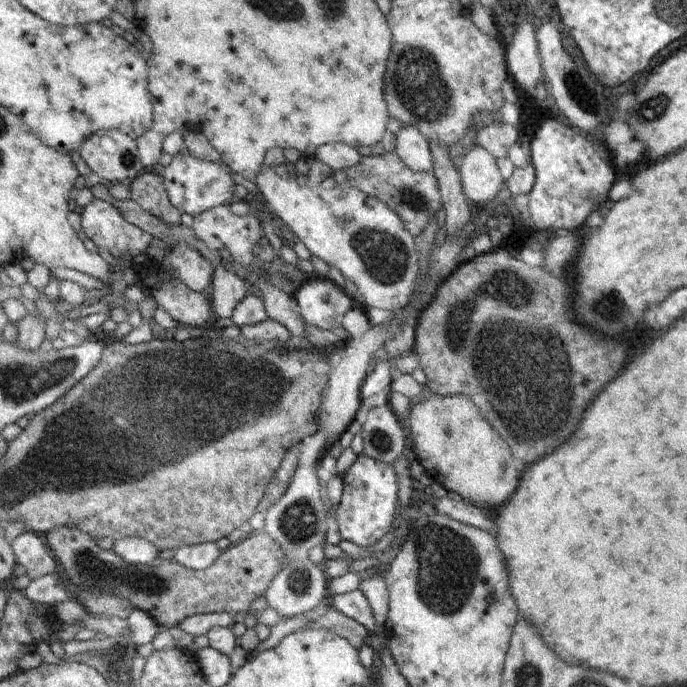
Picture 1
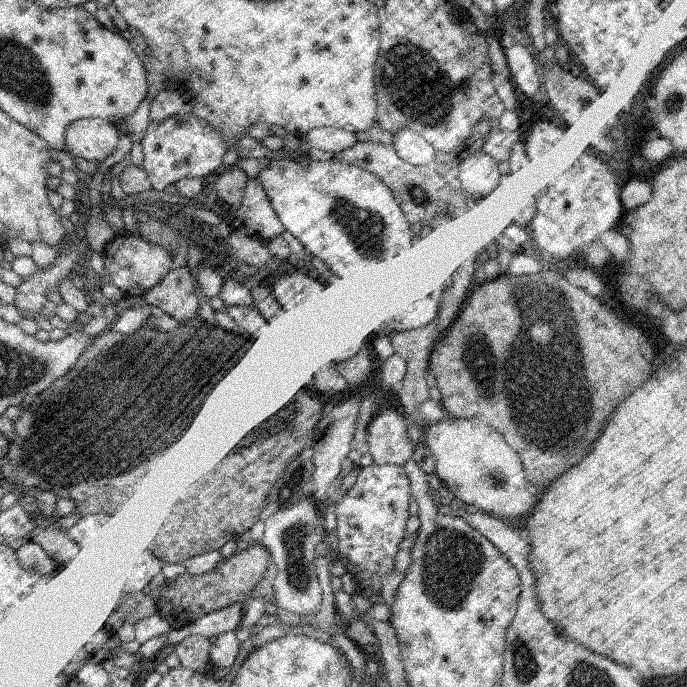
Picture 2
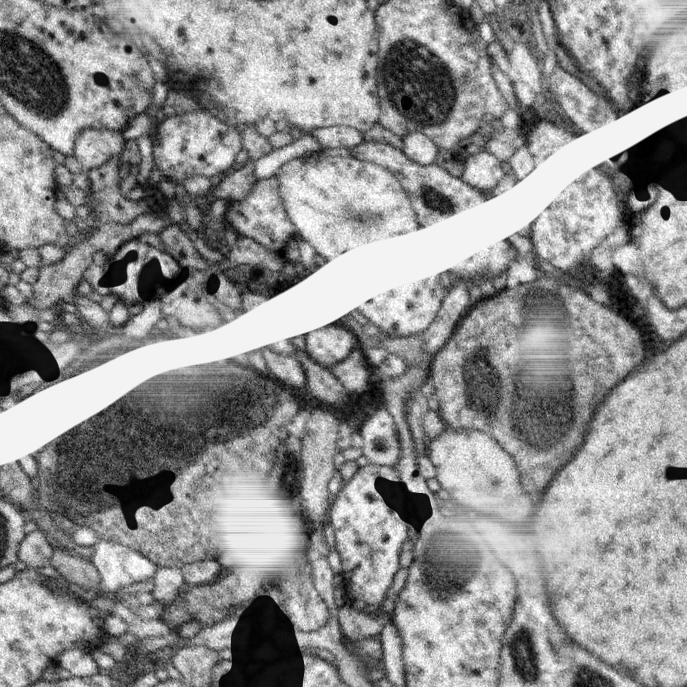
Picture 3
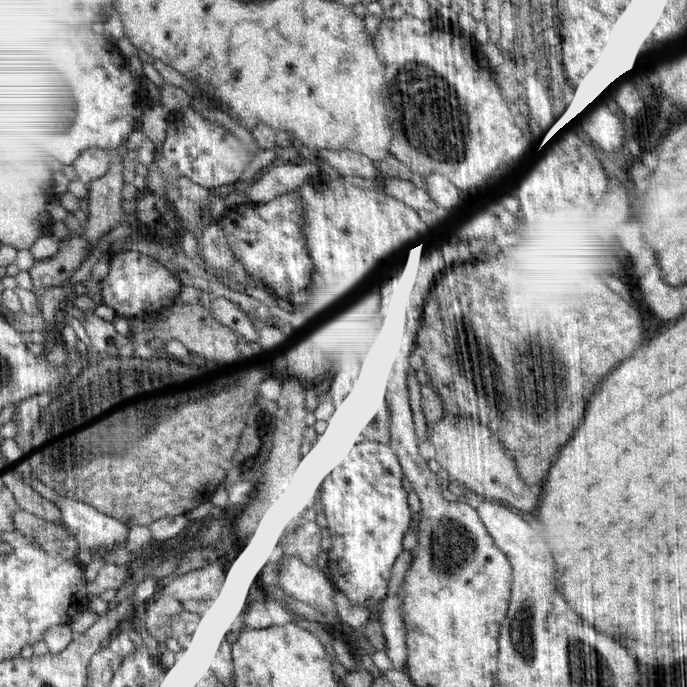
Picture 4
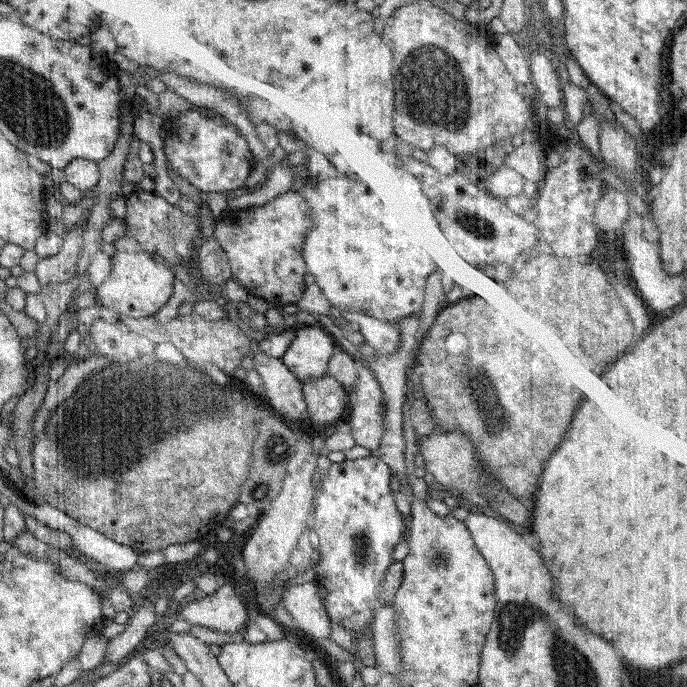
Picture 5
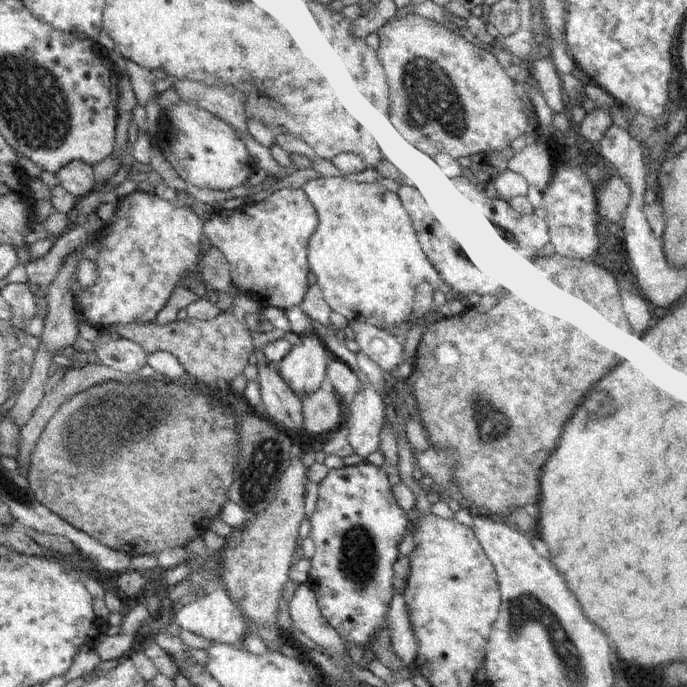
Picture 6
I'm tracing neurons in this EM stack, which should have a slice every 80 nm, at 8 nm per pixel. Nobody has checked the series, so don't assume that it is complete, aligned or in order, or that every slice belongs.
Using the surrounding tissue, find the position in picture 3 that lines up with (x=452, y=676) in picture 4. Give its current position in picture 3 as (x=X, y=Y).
(x=450, y=682)

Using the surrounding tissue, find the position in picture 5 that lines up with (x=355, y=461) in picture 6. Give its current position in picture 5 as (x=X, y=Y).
(x=360, y=456)

